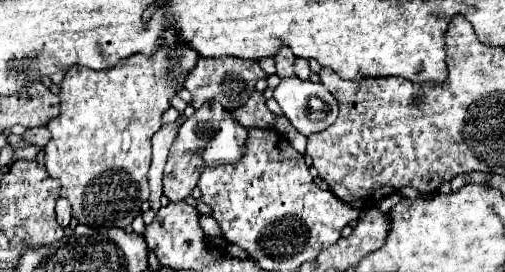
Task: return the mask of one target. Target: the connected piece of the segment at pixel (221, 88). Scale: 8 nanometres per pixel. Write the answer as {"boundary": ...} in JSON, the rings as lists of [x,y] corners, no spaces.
{"boundary":[[[221,56],[221,58],[199,58],[195,68],[187,74],[185,78],[185,88],[191,92],[191,106],[201,108],[203,102],[207,100],[217,100],[223,104],[225,110],[233,112],[239,106],[249,100],[249,96],[255,90],[255,82],[267,78],[259,62],[253,60],[243,60],[235,56]]]}

